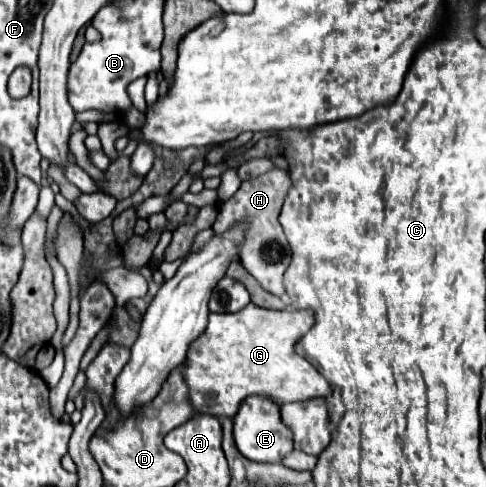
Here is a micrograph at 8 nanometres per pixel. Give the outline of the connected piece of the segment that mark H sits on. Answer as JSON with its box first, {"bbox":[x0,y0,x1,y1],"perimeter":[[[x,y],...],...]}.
{"bbox":[213,169,291,297],"perimeter":[[[273,169],[265,175],[259,175],[257,179],[249,179],[245,183],[241,183],[237,193],[229,201],[219,205],[217,221],[213,225],[213,231],[221,233],[221,231],[227,231],[237,221],[249,221],[247,239],[245,239],[245,245],[241,247],[239,259],[245,265],[245,269],[263,285],[263,289],[267,289],[279,297],[283,297],[283,293],[285,293],[283,273],[289,267],[291,249],[289,249],[289,243],[285,239],[285,233],[283,233],[277,217],[279,217],[279,211],[281,211],[281,205],[283,205],[283,199],[287,195],[289,187],[291,187],[291,179],[283,169]]]}

